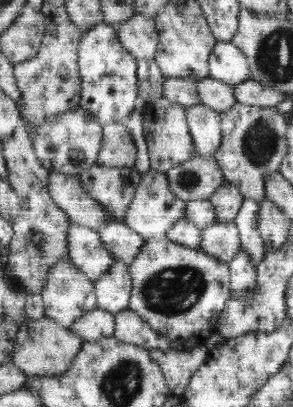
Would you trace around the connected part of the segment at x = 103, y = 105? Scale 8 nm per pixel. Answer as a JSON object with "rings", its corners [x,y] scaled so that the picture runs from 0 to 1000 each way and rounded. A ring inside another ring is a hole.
{"rings":[[[348,54],[334,57],[328,66],[300,71],[270,101],[263,128],[273,197],[280,197],[273,265],[300,273],[314,285],[328,285],[348,312],[372,300],[430,302],[430,292],[437,292],[451,270],[478,256],[468,229],[468,145],[440,125],[430,125],[403,98],[396,66]]]}

